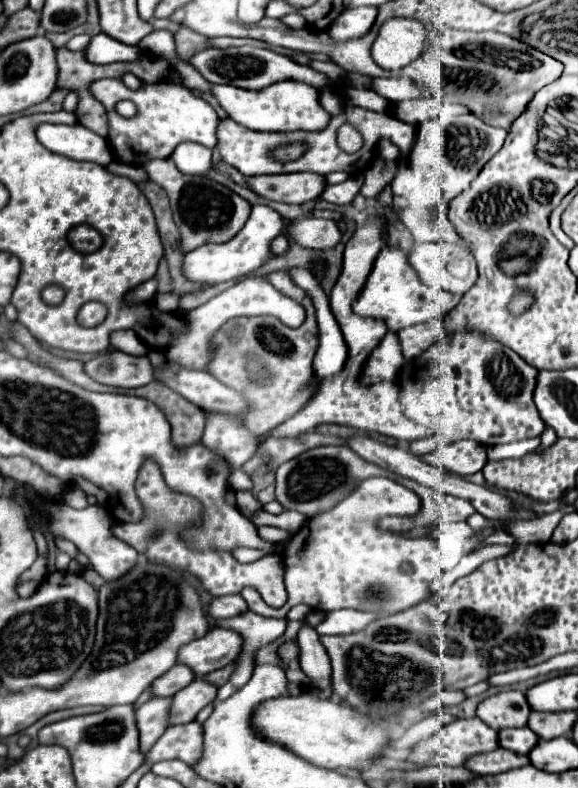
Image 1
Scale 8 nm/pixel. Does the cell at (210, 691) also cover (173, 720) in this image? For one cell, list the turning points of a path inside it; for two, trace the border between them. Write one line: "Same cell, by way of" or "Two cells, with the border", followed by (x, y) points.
Same cell, by way of (194, 707)

